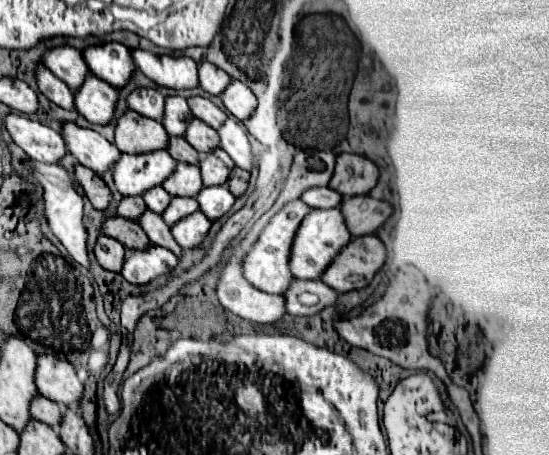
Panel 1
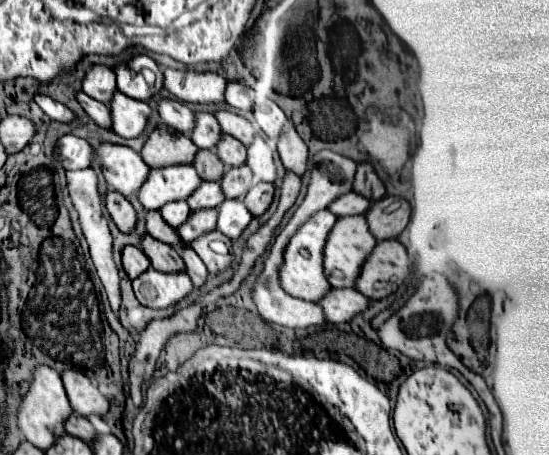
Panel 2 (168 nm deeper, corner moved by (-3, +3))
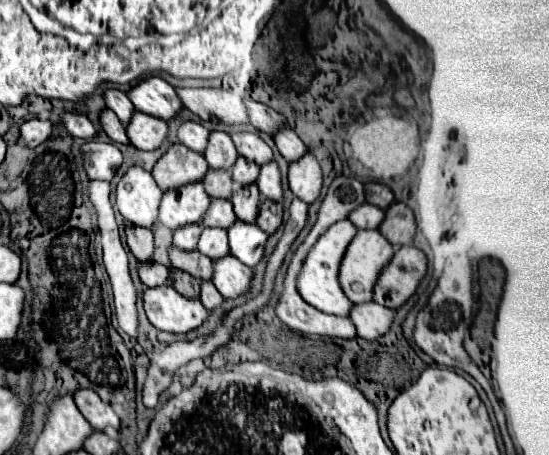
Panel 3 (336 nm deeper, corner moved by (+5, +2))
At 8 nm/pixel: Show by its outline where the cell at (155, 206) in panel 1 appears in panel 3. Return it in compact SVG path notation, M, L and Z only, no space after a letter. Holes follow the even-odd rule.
M185 226L185 228L179 228L173 232L173 242L179 250L193 252L193 250L197 250L199 234L201 234L199 226Z

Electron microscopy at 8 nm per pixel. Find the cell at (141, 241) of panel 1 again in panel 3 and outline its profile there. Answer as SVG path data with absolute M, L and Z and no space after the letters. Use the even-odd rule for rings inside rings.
M173 270L171 278L173 278L173 288L179 294L183 294L187 298L199 298L199 280L197 278L193 278L191 274L187 274L183 270Z

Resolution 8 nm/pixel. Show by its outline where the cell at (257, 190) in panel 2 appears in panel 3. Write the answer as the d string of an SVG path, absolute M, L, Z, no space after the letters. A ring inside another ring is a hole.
M263 200L257 216L257 226L267 234L275 234L283 226L283 206L271 200Z

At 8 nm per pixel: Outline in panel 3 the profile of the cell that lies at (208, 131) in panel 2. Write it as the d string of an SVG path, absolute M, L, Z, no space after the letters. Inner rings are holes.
M211 132L209 146L207 146L203 156L205 156L205 160L209 162L211 168L231 172L231 166L235 164L235 158L239 156L239 152L235 150L235 144L231 142L229 134L225 134L225 132Z

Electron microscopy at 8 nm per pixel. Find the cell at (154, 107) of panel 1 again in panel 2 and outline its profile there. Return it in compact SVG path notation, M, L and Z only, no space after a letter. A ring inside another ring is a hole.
M159 99L157 113L169 127L173 127L179 133L187 135L193 129L193 111L181 101Z

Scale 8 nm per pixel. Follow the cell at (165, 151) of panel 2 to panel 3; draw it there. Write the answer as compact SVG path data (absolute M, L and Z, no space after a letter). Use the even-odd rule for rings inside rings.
M175 144L155 164L153 178L159 184L159 188L167 192L167 190L177 190L185 184L203 182L207 170L209 170L207 160L201 154L187 150L187 146L183 144Z

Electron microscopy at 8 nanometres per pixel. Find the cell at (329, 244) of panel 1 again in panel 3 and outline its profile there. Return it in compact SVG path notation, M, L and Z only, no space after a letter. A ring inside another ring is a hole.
M359 230L341 262L341 288L355 302L373 302L373 288L395 248L377 230Z

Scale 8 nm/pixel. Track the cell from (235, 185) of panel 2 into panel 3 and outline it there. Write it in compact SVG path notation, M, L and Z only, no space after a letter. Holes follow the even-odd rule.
M257 184L237 188L237 190L233 192L231 202L233 202L235 214L237 214L239 220L255 224L257 214L259 214L259 204L263 202L263 200L261 200L261 194L259 194L259 190L257 190Z

